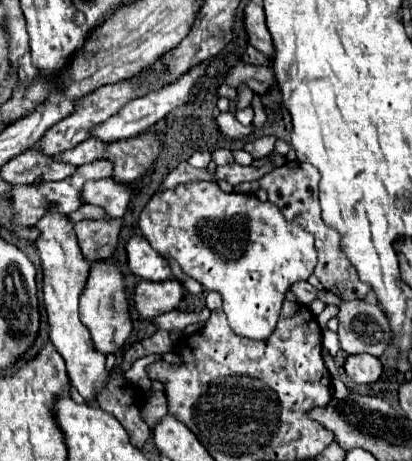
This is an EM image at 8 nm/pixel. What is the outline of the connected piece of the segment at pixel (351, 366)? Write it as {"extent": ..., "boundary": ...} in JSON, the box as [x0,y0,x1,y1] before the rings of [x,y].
{"extent":[345,354,383,384],"boundary":[[[357,354],[347,356],[345,360],[345,372],[355,384],[373,384],[383,374],[383,366],[379,358],[371,358],[369,354]]]}

